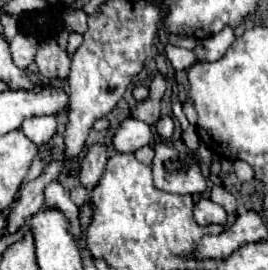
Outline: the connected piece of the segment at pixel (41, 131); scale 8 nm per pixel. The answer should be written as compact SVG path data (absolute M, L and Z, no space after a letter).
M40 116L40 118L28 118L24 124L24 134L36 144L46 144L52 140L56 132L56 116Z

